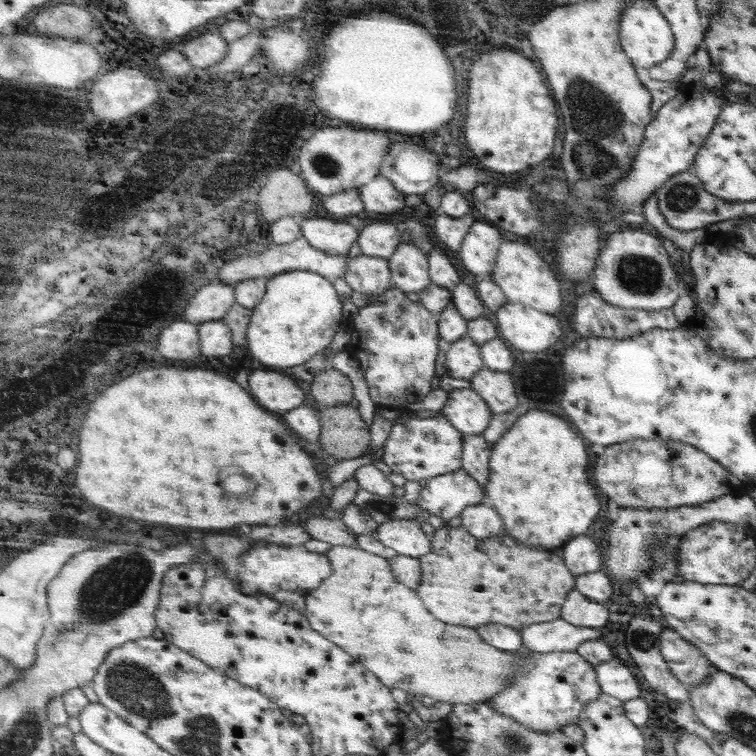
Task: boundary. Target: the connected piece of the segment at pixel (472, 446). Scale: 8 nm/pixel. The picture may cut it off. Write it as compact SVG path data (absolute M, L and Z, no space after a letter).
M463 434L461 436L463 442L463 460L461 460L461 468L475 478L481 486L487 484L487 476L489 476L489 452L491 446L483 440L483 436L477 434Z

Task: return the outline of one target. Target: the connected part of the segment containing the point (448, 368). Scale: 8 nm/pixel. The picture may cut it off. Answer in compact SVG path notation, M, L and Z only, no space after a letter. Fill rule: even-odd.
M461 338L459 342L445 346L445 376L453 380L469 382L483 370L483 358L479 344L473 344L469 338Z

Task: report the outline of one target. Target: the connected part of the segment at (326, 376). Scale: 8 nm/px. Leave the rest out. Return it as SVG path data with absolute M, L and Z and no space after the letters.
M331 366L315 374L315 380L311 382L311 394L317 404L323 404L325 408L349 406L355 400L351 380Z

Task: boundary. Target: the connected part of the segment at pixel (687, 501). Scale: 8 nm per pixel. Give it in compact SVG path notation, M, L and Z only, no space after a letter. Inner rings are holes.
M633 438L627 442L611 444L605 446L601 454L595 456L597 460L593 462L591 474L593 474L593 484L595 488L607 498L613 510L617 508L629 508L629 510L671 510L671 508L681 508L681 506L697 506L705 502L713 502L721 496L727 496L739 488L741 480L733 476L727 468L723 468L719 462L707 458L701 450L689 446L687 442L679 440L663 440L663 438ZM643 454L655 454L657 460L657 472L659 478L655 478L655 486L651 488L637 488L631 484L633 476L633 462L639 460ZM661 476L667 476L661 480Z

